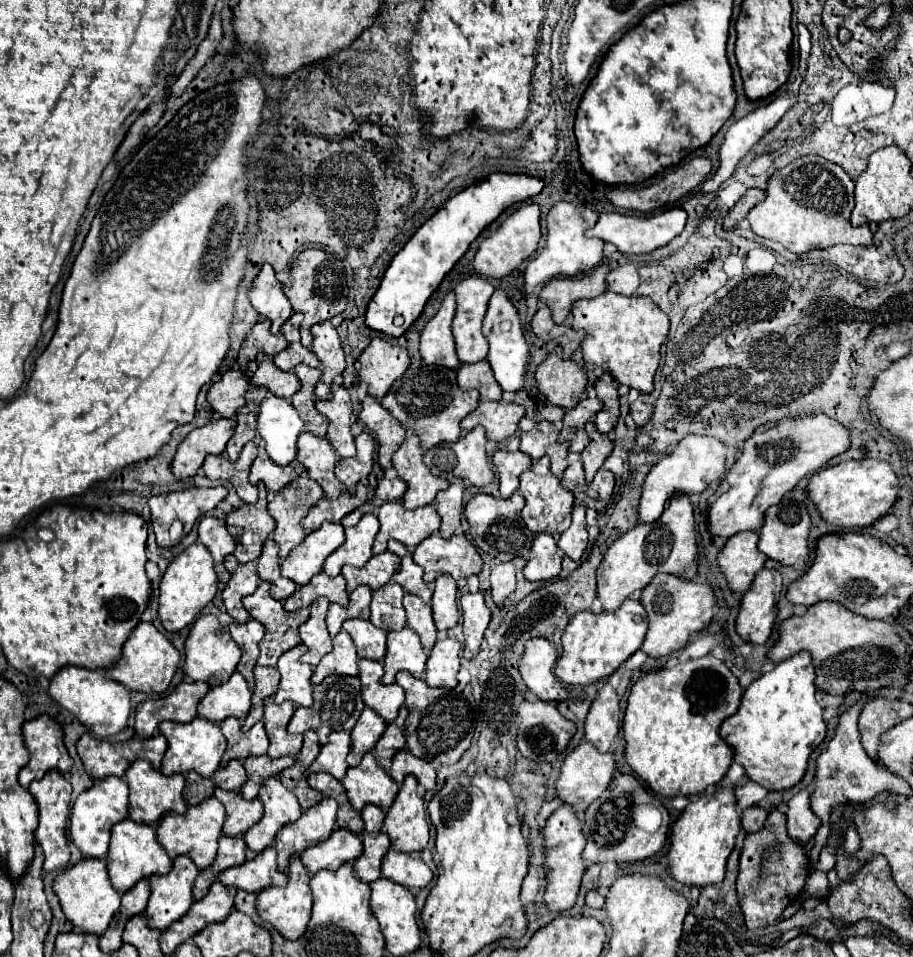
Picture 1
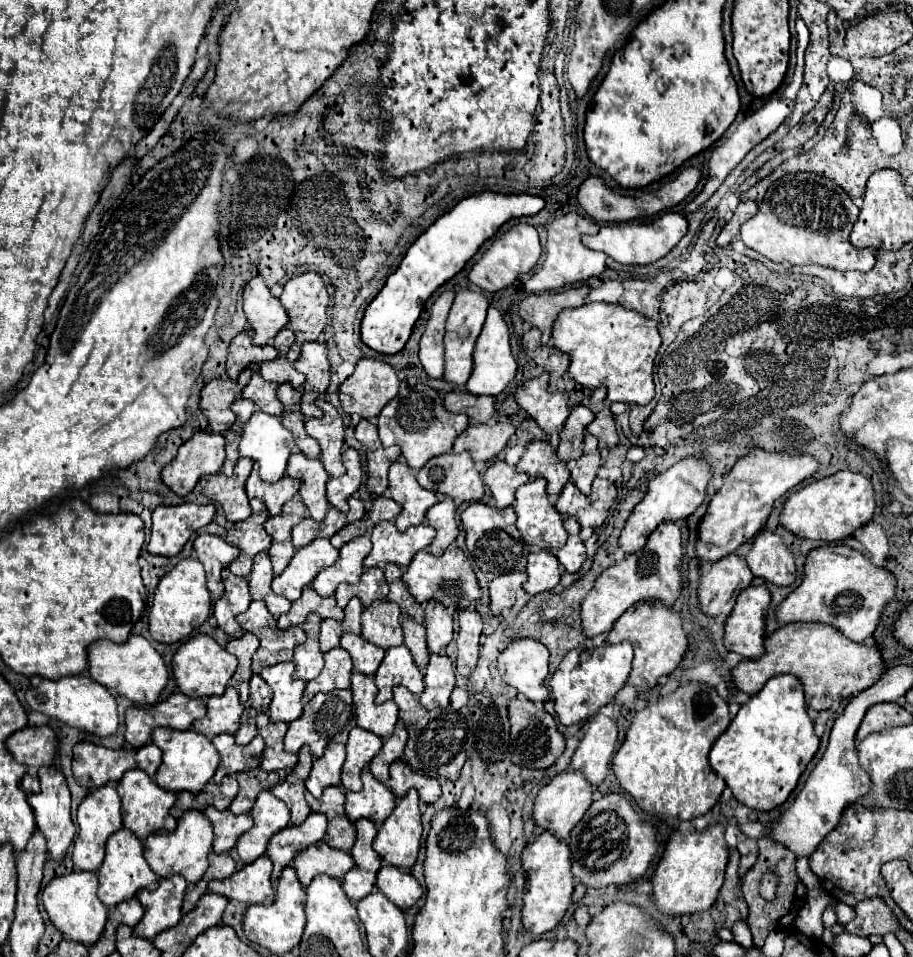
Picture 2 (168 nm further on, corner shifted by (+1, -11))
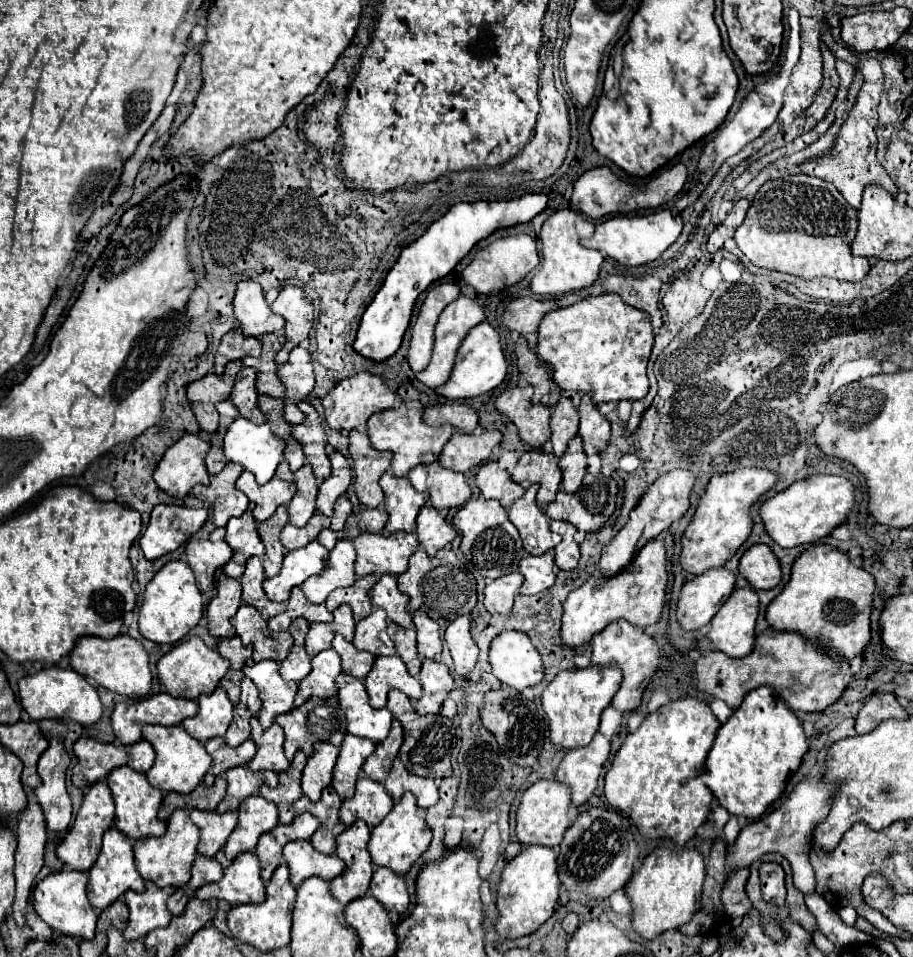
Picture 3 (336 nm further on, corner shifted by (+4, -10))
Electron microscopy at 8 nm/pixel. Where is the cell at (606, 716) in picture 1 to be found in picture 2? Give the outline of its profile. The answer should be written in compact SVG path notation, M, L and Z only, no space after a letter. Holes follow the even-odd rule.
M596 714L584 738L580 740L578 750L572 756L570 768L584 772L586 778L594 786L598 786L606 778L606 772L610 768L616 738L618 738L616 722L604 714Z

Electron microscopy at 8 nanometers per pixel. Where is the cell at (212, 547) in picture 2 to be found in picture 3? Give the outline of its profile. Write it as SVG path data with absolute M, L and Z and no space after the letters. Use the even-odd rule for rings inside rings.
M191 539L185 547L187 563L193 569L195 577L201 579L213 579L215 571L223 567L233 551L225 541L201 541L201 539Z

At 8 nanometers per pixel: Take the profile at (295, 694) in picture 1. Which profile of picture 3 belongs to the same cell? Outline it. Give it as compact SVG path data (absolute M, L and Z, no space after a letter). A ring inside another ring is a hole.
M261 661L251 667L243 667L243 675L249 677L259 689L259 699L263 701L263 707L259 711L261 727L271 727L277 715L293 709L297 683L283 681L279 675L279 665L275 661Z

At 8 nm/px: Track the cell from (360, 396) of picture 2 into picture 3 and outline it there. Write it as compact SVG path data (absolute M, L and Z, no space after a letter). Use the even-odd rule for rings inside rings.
M361 371L349 379L343 379L341 383L335 385L335 389L331 393L325 395L323 399L323 409L325 409L325 421L331 429L341 431L341 433L349 433L353 429L363 431L367 419L377 413L377 411L385 411L391 409L395 403L395 393L383 383L381 377L371 375L367 371Z

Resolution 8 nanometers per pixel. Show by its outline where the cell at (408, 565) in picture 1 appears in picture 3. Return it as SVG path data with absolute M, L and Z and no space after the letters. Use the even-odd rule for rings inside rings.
M393 575L379 577L375 587L369 591L369 599L371 599L371 605L383 609L393 623L401 625L403 629L413 629L411 615L405 611L409 597L397 589L397 581Z

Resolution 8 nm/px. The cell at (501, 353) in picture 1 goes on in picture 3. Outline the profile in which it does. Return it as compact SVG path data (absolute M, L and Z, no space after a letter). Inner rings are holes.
M485 321L477 327L473 327L469 331L469 335L463 339L459 351L457 351L457 359L451 371L449 381L445 381L439 389L435 389L437 395L443 395L447 399L471 399L477 395L483 395L487 391L491 391L493 387L497 387L507 373L507 363L501 351L501 343L499 343L499 335L497 331Z

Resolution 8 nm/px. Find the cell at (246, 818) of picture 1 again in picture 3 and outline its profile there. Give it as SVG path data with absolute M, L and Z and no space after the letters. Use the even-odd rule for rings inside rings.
M191 811L191 821L199 827L201 839L197 845L199 855L215 857L215 853L225 845L225 839L237 825L237 811L217 813L217 811Z

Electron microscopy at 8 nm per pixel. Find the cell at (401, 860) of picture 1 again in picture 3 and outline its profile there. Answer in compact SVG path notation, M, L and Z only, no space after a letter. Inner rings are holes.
M377 867L371 879L371 895L389 911L403 915L409 909L409 891L401 875L391 869Z

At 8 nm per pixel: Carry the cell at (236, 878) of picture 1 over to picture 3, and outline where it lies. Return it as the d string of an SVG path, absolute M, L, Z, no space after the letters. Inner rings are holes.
M241 853L225 869L223 879L195 891L199 899L225 899L231 905L263 903L265 885L259 875L259 863L253 853Z

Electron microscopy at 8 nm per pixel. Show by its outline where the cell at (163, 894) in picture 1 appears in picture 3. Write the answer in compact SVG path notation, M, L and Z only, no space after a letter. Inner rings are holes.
M145 881L145 891L135 893L127 891L123 895L129 907L129 923L123 929L125 941L143 939L149 931L157 927L165 927L171 921L171 913L167 911L167 899L171 897L173 887L157 887L151 881Z

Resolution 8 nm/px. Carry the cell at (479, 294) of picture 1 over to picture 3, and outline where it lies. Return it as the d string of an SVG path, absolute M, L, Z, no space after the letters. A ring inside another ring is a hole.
M461 295L459 299L455 299L453 303L449 303L445 307L445 311L439 315L439 323L435 327L435 345L433 345L433 353L431 353L431 361L429 361L429 367L425 367L425 371L421 373L415 373L415 377L425 383L427 387L439 387L443 385L449 375L451 375L451 369L453 369L453 363L455 363L455 355L457 355L457 349L461 345L461 341L465 339L465 335L469 333L471 327L479 325L481 321L485 321L485 313L483 309L477 305L475 299L469 299L465 295Z

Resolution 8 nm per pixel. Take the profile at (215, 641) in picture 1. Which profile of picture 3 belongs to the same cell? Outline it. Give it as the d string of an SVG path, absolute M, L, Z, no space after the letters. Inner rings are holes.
M189 637L187 641L175 645L169 653L165 653L157 661L157 677L167 689L169 695L173 697L183 697L183 699L197 699L199 695L209 695L217 689L219 681L229 669L229 661L223 659L217 651L209 649L201 637Z

